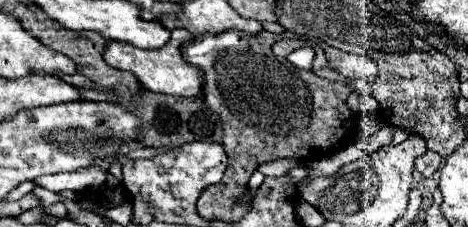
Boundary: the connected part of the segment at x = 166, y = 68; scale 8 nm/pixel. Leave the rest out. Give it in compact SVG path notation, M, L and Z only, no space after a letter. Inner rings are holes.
M179 28L171 32L171 44L167 44L167 48L161 48L159 52L143 52L139 48L131 48L129 44L119 44L119 42L111 42L105 48L105 60L109 66L117 68L117 70L127 70L131 74L135 74L139 78L139 82L151 90L151 92L161 92L161 94L171 94L171 96L181 96L181 98L203 98L203 70L189 64L183 54L181 54L181 46L191 42L193 36Z

